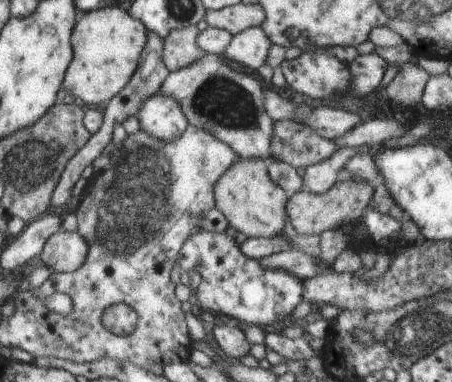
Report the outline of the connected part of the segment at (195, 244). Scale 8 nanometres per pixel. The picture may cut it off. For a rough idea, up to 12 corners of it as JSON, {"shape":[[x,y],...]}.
{"shape":[[198,230],[177,264],[197,305],[266,327],[302,303],[303,278]]}

